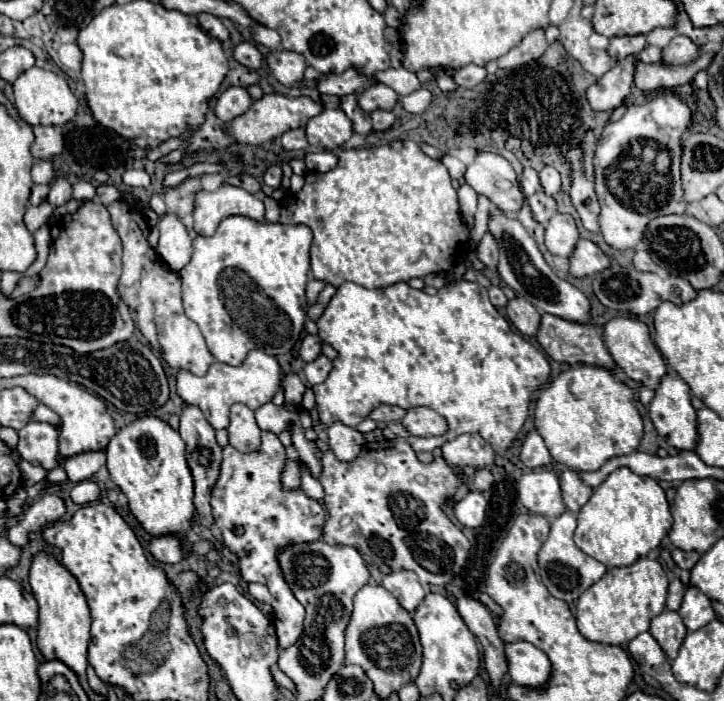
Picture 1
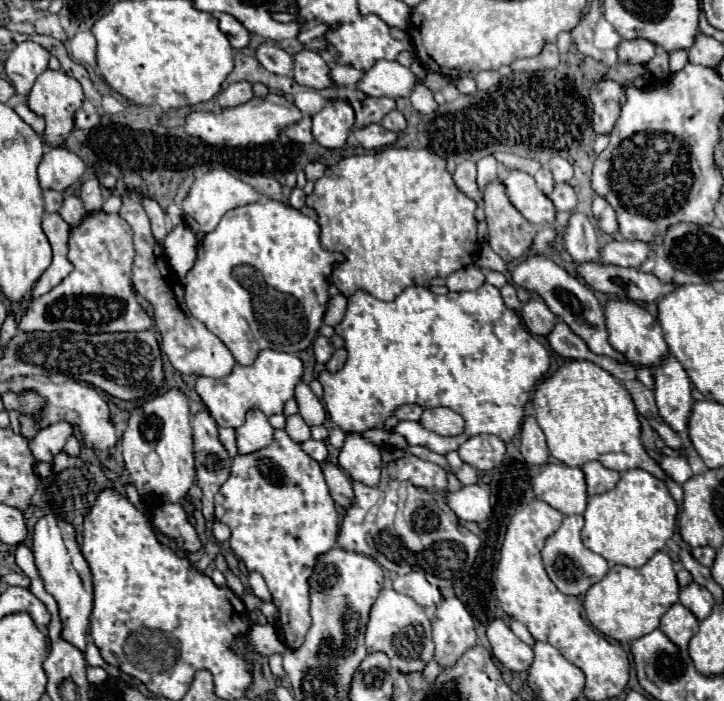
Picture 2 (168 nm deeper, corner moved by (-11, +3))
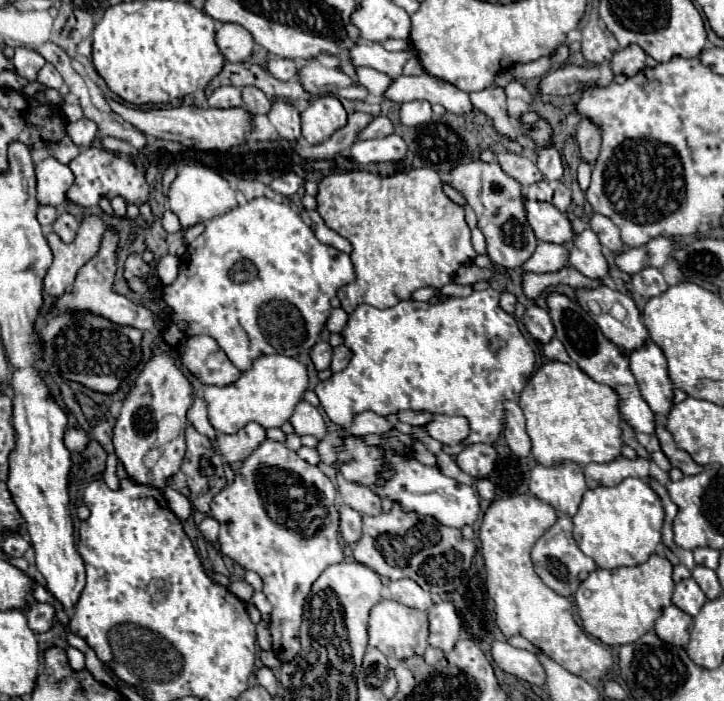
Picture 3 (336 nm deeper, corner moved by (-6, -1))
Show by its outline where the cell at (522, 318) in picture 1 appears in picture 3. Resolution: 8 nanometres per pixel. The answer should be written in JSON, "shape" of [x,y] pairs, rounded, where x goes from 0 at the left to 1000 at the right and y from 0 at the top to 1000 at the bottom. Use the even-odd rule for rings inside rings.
{"shape":[[[733,435],[728,444],[725,444],[725,466],[731,472],[731,478],[747,489],[756,489],[761,486],[761,481],[767,478],[767,469],[764,469],[764,461],[761,461],[761,452],[753,441],[742,438],[742,435]]]}

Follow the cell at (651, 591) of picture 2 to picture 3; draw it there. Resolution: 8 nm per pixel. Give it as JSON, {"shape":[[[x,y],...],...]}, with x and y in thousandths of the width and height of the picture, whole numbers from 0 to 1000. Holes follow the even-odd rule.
{"shape":[[[899,792],[888,806],[852,809],[852,812],[822,812],[808,829],[802,829],[794,843],[794,860],[805,897],[830,912],[836,920],[852,923],[866,920],[902,900],[907,880],[921,863],[927,863],[930,849],[930,806],[910,792]]]}

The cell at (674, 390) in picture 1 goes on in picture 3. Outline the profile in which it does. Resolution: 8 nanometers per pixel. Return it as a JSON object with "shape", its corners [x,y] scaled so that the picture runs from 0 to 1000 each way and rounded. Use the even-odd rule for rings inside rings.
{"shape":[[[894,484],[891,495],[869,504],[869,518],[888,569],[905,592],[919,595],[930,578],[930,546],[921,535],[921,512],[916,501]]]}

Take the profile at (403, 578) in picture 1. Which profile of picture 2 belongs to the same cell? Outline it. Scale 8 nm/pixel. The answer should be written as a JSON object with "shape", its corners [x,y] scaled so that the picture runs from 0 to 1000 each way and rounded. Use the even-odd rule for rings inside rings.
{"shape":[[[564,817],[564,820],[544,823],[541,835],[550,846],[569,852],[583,866],[599,866],[602,863],[599,837],[588,829],[588,823],[583,817]]]}

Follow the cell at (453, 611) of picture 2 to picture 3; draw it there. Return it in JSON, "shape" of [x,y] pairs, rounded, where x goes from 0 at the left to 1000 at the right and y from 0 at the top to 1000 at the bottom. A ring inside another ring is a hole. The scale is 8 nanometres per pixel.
{"shape":[[[620,857],[604,860],[590,872],[590,877],[593,877],[593,920],[620,932],[628,923],[637,900],[637,883],[626,860]]]}

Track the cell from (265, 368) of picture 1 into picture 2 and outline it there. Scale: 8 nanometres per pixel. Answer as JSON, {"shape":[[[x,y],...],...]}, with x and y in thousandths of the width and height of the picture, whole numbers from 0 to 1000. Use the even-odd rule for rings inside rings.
{"shape":[[[365,498],[356,504],[356,512],[345,524],[323,521],[320,532],[309,541],[273,538],[271,561],[279,575],[287,581],[290,592],[298,598],[304,609],[331,609],[337,603],[337,592],[343,583],[359,583],[365,592],[378,592],[392,583],[392,575],[406,563],[406,552],[417,538],[417,515],[409,506],[387,504],[376,498]]]}

